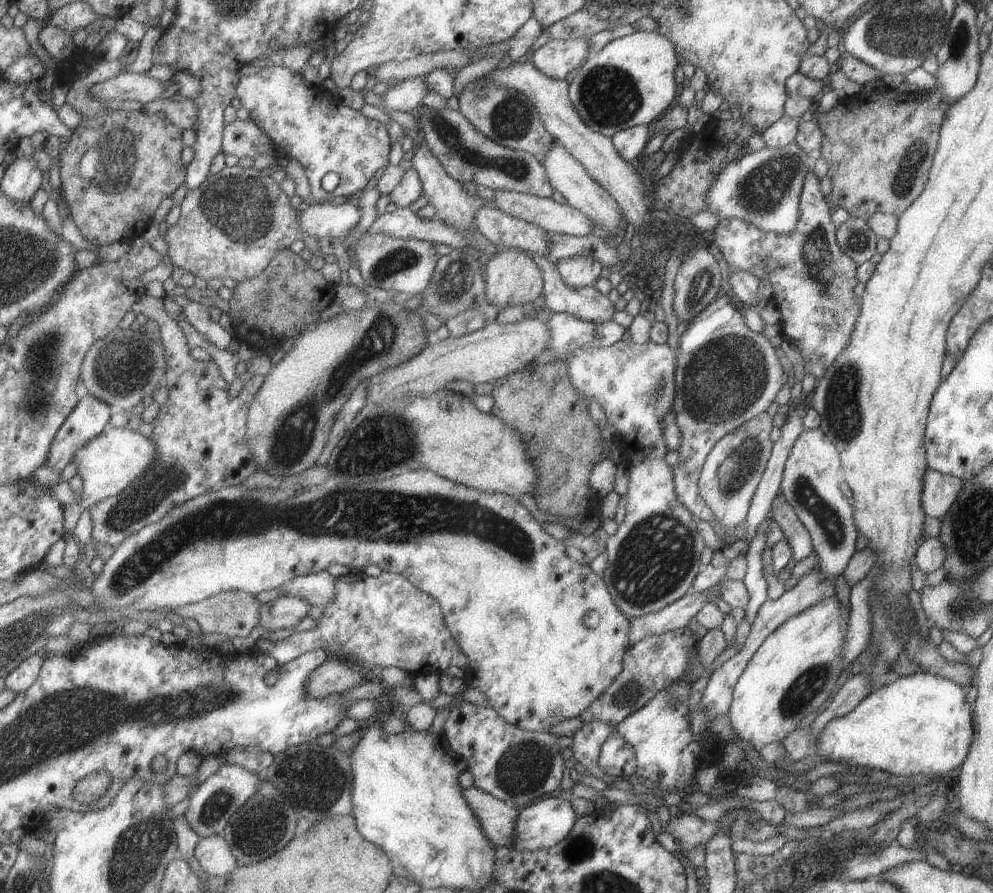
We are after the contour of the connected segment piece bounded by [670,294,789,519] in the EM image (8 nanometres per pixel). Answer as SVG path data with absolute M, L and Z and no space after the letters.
M723 294L698 312L688 325L679 326L672 412L680 436L675 450L678 452L677 464L670 469L677 500L696 518L709 519L710 516L708 506L701 495L697 494L697 480L705 457L713 445L724 434L767 410L779 388L789 380L775 355L774 347L761 333L753 332L745 324L741 309L742 306L733 297Z

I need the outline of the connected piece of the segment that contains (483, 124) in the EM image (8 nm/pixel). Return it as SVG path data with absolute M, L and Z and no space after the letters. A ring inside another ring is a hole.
M481 78L463 88L458 98L463 116L486 139L512 151L525 151L540 163L552 147L552 136L545 130L534 104L520 92L506 87L497 87L488 79Z

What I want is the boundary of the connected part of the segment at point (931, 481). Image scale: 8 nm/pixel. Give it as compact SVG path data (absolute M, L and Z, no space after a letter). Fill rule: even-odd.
M925 467L920 496L921 510L927 516L940 519L960 495L963 483L960 478Z

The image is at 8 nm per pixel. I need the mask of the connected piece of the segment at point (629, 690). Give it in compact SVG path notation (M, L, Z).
M679 627L636 642L624 652L621 670L617 676L591 701L588 708L580 712L579 718L583 723L591 720L614 725L641 708L658 690L669 687L672 682L683 681L691 684L683 680L683 674L687 664L687 651L689 648L696 651L697 640L699 639L691 636L687 627Z

